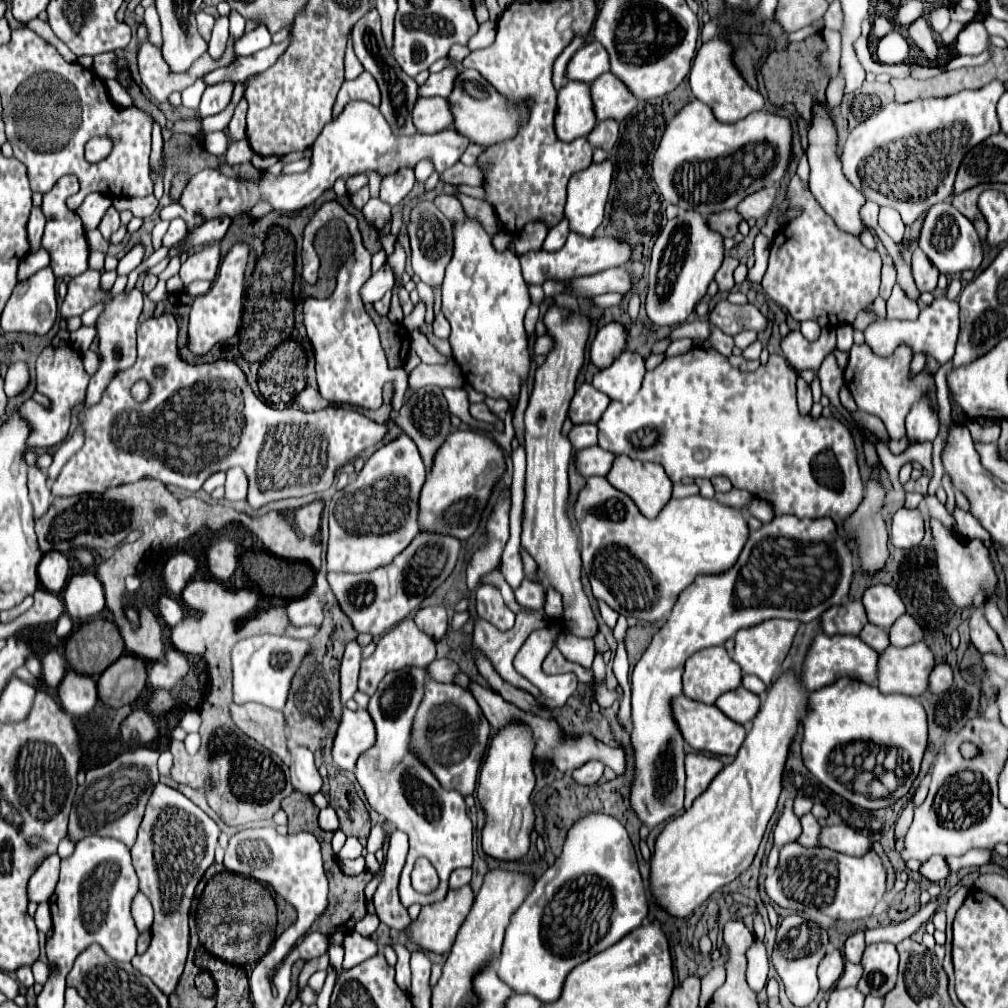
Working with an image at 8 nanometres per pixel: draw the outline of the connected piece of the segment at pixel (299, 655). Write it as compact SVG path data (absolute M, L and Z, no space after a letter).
M261 635L261 647L255 649L255 637L243 639L233 649L233 701L241 703L261 703L271 709L283 709L287 695L291 691L291 681L297 675L303 659L313 651L313 645L307 639L279 637L279 635Z

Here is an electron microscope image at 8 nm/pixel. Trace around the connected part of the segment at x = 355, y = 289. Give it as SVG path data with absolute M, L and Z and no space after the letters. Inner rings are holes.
M337 201L323 203L317 209L317 213L313 215L313 219L307 223L307 227L304 228L302 277L311 285L317 283L317 271L319 271L321 261L319 261L313 241L315 241L315 235L319 233L319 229L325 227L333 219L341 219L349 229L349 235L355 245L355 253L348 256L348 259L338 268L337 287L331 293L331 297L325 297L325 299L307 297L303 301L305 329L307 329L307 337L313 345L313 353L315 353L315 373L317 373L319 393L323 399L327 399L329 403L335 403L335 405L355 405L355 407L363 407L363 409L379 409L383 405L381 389L385 383L391 383L393 385L391 409L397 411L397 399L403 399L405 389L407 389L407 373L403 373L403 377L405 377L403 381L399 381L401 377L391 375L393 369L389 369L389 365L387 365L383 347L379 343L377 327L371 321L371 317L367 315L367 311L363 309L359 291L365 285L365 281L371 277L371 257L373 255L365 249L363 241L361 241L357 219L351 213L347 213Z

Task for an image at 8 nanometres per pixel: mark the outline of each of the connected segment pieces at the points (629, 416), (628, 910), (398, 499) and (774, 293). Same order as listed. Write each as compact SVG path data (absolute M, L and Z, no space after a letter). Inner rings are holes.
M693 347L691 351L687 351L683 355L667 357L659 367L655 367L653 371L647 371L645 379L643 379L643 387L641 387L641 391L639 391L639 395L637 395L637 399L633 403L625 405L625 403L619 403L619 401L611 401L609 409L603 413L603 417L597 423L597 427L599 427L599 445L605 451L611 451L613 455L627 455L631 459L653 461L653 463L663 465L663 469L667 471L667 475L669 475L669 479L673 483L679 483L683 477L693 477L693 479L695 477L705 477L705 479L711 479L711 477L721 475L721 477L727 477L733 483L735 489L745 489L751 495L755 495L757 499L763 499L763 501L771 503L775 515L795 515L799 519L831 517L837 525L841 525L845 515L849 515L849 511L853 511L853 507L857 507L857 503L861 503L861 495L863 495L863 481L861 481L861 473L859 473L859 465L857 465L855 439L853 439L851 429L847 425L843 425L835 417L817 417L815 419L811 415L801 415L799 407L797 407L795 381L797 381L797 371L783 355L773 353L773 355L769 355L769 361L765 365L759 365L757 371L745 373L745 371L739 371L739 369L731 367L727 357L717 353L715 349L707 349L705 351L703 347ZM647 427L661 431L659 443L655 443L651 447L645 447L641 443L643 441L643 433L645 433Z
M589 811L569 827L561 855L555 859L553 867L549 867L537 879L533 891L513 913L505 933L497 973L517 993L529 993L543 1003L553 1003L561 997L565 979L577 965L615 945L629 931L637 929L647 913L649 899L627 829L613 815L607 815L603 811Z
M401 433L397 439L393 439L391 443L379 447L365 463L365 467L359 471L357 479L353 479L341 493L341 497L333 497L331 501L331 511L329 511L329 547L327 547L327 569L329 571L337 571L337 573L369 573L369 571L375 571L377 567L383 567L387 563L391 563L411 541L413 537L419 533L419 493L421 493L421 487L425 483L425 467L423 467L423 461L419 457L419 451L417 451L417 445L405 435Z
M799 177L791 179L787 197L791 199L791 207L803 207L801 217L793 219L787 227L781 229L781 233L775 237L771 245L771 257L769 267L763 275L763 291L773 299L777 305L785 307L787 313L795 321L813 319L821 327L839 327L843 323L851 325L855 321L855 315L863 309L867 309L875 297L879 295L879 273L881 273L881 255L875 249L867 249L859 238L851 233L845 233L843 229L833 223L833 219L819 207L819 203L813 199L811 191L803 187Z

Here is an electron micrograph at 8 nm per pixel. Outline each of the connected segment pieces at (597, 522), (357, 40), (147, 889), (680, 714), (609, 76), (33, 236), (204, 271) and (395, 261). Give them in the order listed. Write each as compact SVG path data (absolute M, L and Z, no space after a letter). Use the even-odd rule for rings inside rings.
M587 477L587 485L581 489L575 501L575 519L581 533L581 557L583 569L593 587L595 599L603 599L619 615L635 617L637 621L661 621L665 619L679 595L699 575L721 575L733 567L749 539L749 525L745 515L735 509L707 499L701 495L673 499L665 511L653 521L645 519L631 499L615 489L605 477Z
M373 7L365 17L361 17L357 21L357 25L353 27L353 47L355 47L355 55L359 57L359 61L363 63L365 71L369 71L379 89L381 89L381 105L379 105L379 111L383 113L383 117L387 119L393 135L415 135L417 129L413 127L413 107L415 107L415 101L417 101L417 83L415 79L407 77L395 63L391 51L387 51L387 47L383 45L383 37L381 37L381 23L379 23L379 13L377 9Z
M157 783L151 799L149 799L149 807L145 811L143 823L139 827L139 835L135 845L131 847L131 855L133 855L133 867L139 875L139 883L141 883L141 891L149 897L149 901L153 903L155 909L155 921L151 927L153 939L149 949L143 955L135 955L133 957L133 967L137 971L141 971L143 975L151 977L151 981L165 993L171 995L177 987L177 981L183 973L183 967L189 951L190 928L189 928L189 911L191 909L191 901L193 901L193 893L197 883L201 881L203 873L215 863L215 849L217 849L217 837L219 837L221 829L219 825L205 813L201 811L195 803L191 803L183 793L179 793L177 789L171 789L163 783Z
M679 695L673 701L673 715L677 715L677 725L681 727L681 733L685 735L687 745L691 745L691 749L695 751L707 751L713 755L737 755L747 735L745 727L739 723L733 723L733 719L727 719L727 715L719 711L719 707L693 701L685 695Z
M605 73L591 83L593 105L597 119L617 119L623 121L639 103L639 99L629 91L629 87L613 73Z
M33 209L31 217L29 217L29 225L27 225L27 233L29 233L29 255L35 253L41 247L43 227L45 227L45 217L43 217L41 209Z
M205 245L201 251L191 253L189 259L181 265L181 279L183 285L189 285L195 279L213 281L219 267L219 245Z
M397 243L397 247L395 247L395 255L389 259L389 265L391 265L391 269L395 271L395 275L401 277L401 273L403 273L406 265L406 254L399 243Z

